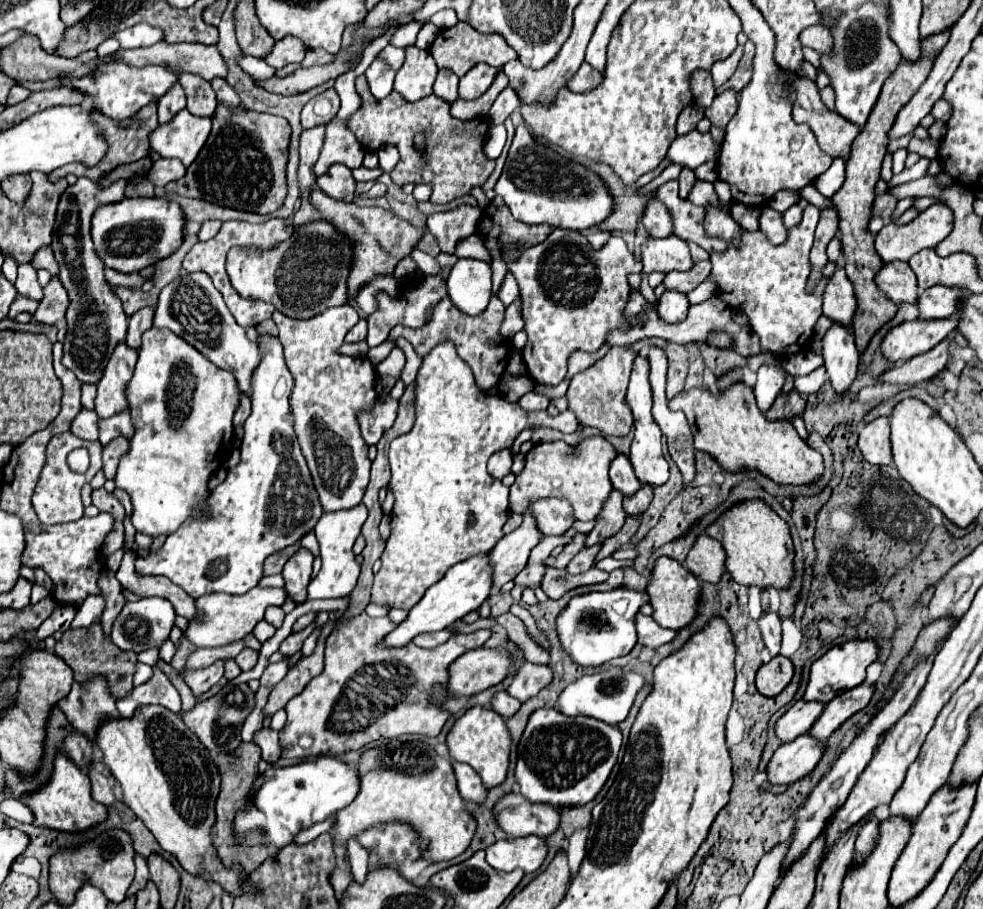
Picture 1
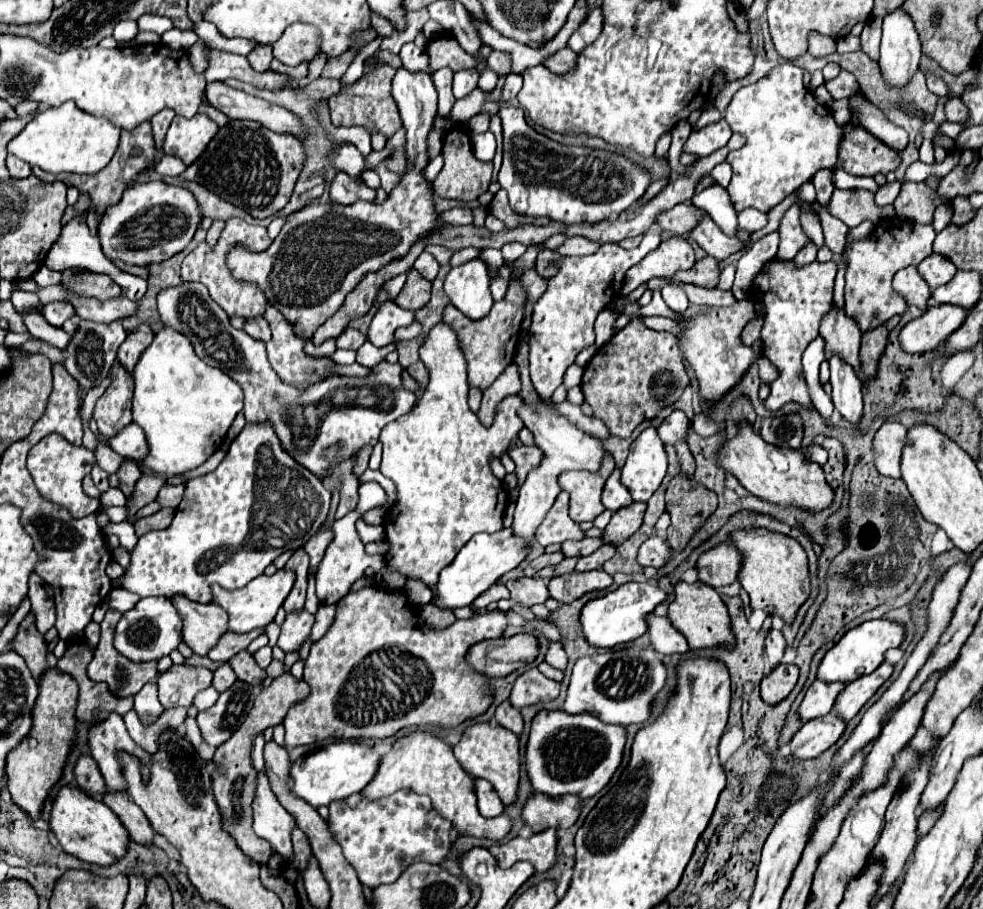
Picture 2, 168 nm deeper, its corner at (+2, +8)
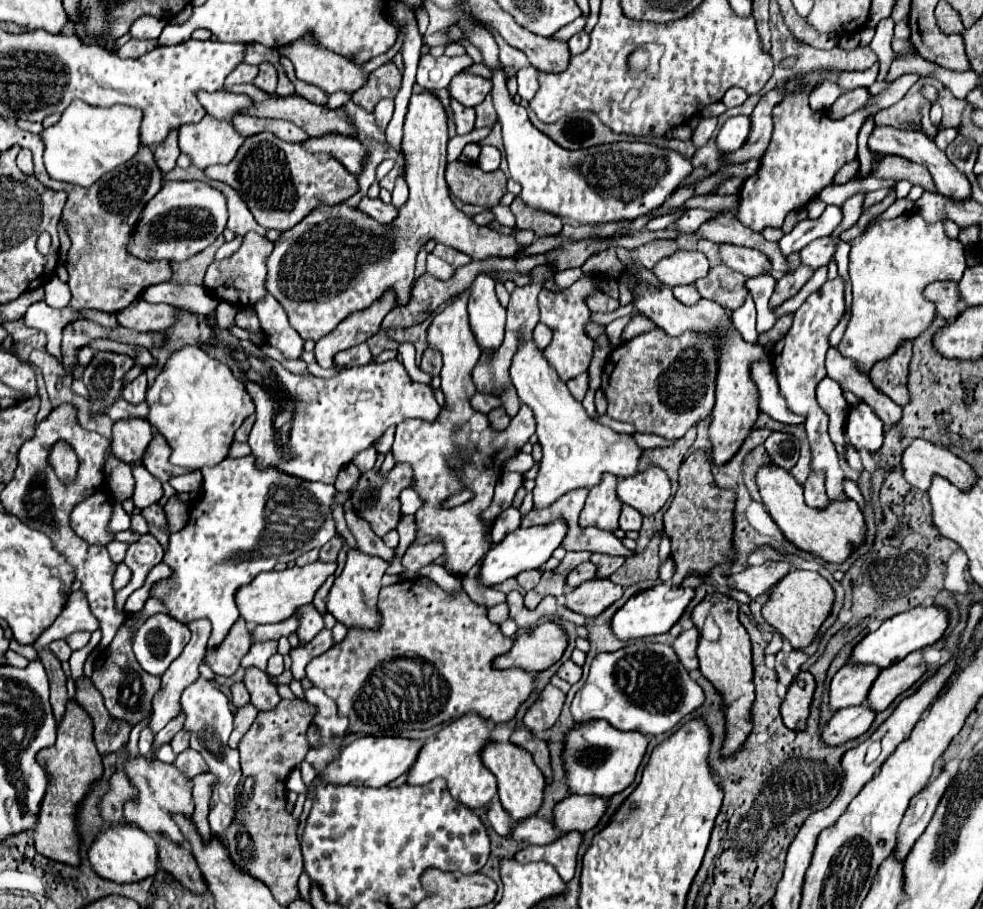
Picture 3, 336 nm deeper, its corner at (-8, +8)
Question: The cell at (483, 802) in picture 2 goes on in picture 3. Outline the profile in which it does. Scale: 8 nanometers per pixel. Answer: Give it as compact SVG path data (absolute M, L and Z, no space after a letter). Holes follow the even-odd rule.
M500 801L490 805L490 809L488 809L488 821L490 821L492 829L494 829L494 831L496 831L500 837L510 837L514 823L512 823L510 815L508 815L508 813L502 809Z

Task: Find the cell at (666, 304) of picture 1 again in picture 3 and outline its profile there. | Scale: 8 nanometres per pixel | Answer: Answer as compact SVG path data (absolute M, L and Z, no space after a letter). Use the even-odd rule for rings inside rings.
M680 285L680 287L674 287L674 297L684 303L684 305L694 305L700 301L700 295L696 293L696 287L694 285Z

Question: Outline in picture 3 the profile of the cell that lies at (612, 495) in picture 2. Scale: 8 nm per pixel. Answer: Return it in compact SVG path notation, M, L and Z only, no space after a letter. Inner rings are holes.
M628 505L622 507L620 513L620 529L622 531L640 531L642 527L642 515L636 509L630 509Z

